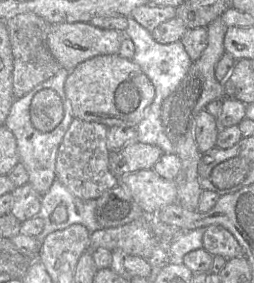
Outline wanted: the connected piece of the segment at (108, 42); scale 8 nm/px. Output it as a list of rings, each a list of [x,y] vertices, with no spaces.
[[[88,22],[53,24],[47,46],[60,66],[68,71],[96,56],[118,54],[125,33],[101,29]]]

